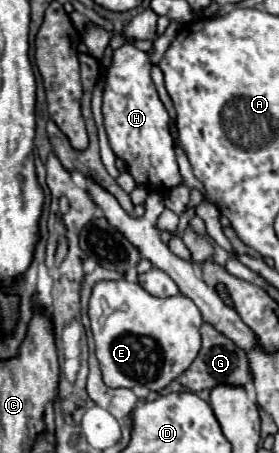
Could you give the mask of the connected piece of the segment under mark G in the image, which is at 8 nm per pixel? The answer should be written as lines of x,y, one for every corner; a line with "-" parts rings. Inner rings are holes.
203,324
201,326
201,340
203,340
203,346
199,350
199,356
193,360
193,364
179,376
179,382
193,390
193,392
199,392
199,390
209,390
217,384
233,384
233,386
245,386
249,380
251,380
251,374
249,374
249,360
245,356
243,350
239,350
229,338
225,338
223,334
219,334
211,324

